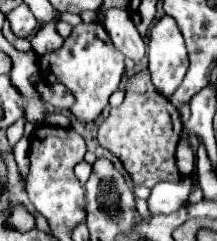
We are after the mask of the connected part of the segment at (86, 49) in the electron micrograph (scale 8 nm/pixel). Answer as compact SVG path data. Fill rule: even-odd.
M99 22L89 25L79 25L73 28L69 39L65 39L59 51L47 53L39 57L39 71L45 81L49 83L63 83L73 95L75 105L71 113L79 121L93 121L109 103L109 95L117 91L123 71L125 71L125 57L117 51L103 25ZM55 77L55 79L53 79Z

